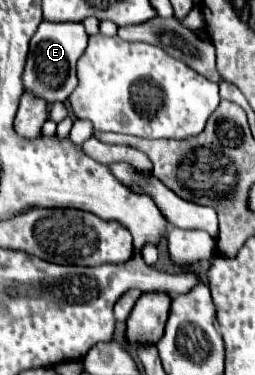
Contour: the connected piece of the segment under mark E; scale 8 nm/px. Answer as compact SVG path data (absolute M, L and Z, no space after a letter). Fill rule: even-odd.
M42 21L30 41L30 53L28 53L26 71L24 71L24 87L34 91L36 95L42 95L48 103L66 101L68 95L78 85L76 61L84 55L86 45L88 45L88 35L82 23Z

